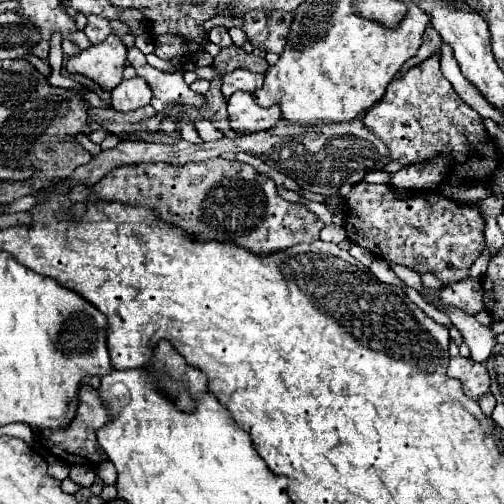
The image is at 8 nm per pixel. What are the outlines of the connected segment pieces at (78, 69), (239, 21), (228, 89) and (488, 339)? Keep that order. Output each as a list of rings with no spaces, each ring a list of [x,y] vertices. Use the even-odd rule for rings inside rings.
[[[107,36],[105,42],[95,44],[81,54],[67,60],[65,68],[69,74],[81,74],[97,82],[103,90],[111,92],[123,80],[127,60],[127,48],[117,36]]]
[[[215,16],[211,20],[203,23],[203,29],[209,32],[211,29],[217,26],[222,26],[228,30],[233,27],[241,27],[243,25],[243,19],[239,17],[230,17],[230,16]]]
[[[233,70],[233,72],[227,72],[223,76],[221,92],[223,92],[225,98],[229,98],[237,90],[253,94],[261,86],[263,86],[263,76],[261,74],[253,74],[249,70]]]
[[[445,308],[443,312],[451,318],[453,326],[457,326],[457,330],[461,332],[463,342],[471,350],[471,360],[485,362],[497,344],[495,342],[497,334],[491,330],[491,326],[481,326],[473,316],[459,312],[459,310],[447,310]]]

